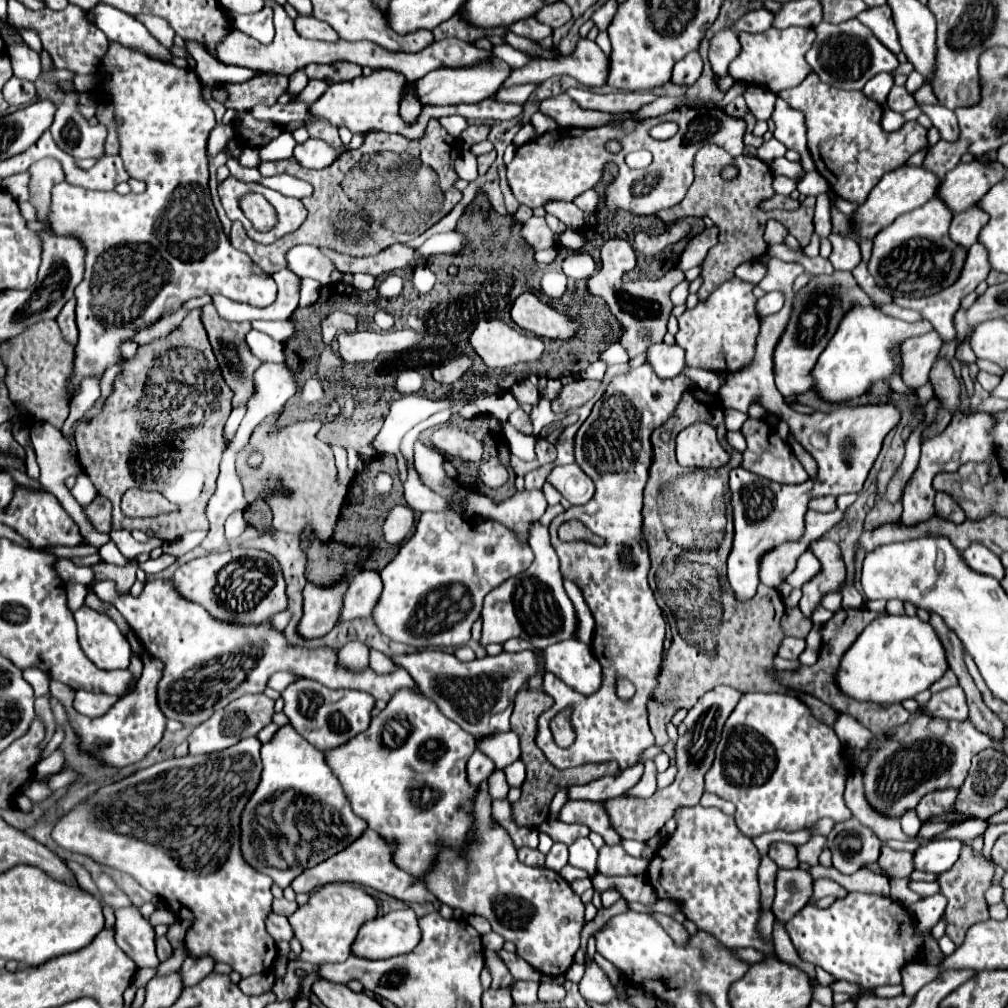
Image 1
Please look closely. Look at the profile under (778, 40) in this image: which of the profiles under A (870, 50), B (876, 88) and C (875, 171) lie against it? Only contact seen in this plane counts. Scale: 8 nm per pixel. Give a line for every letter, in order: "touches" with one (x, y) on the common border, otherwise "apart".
A: touches (808, 50)
B: apart
C: touches (797, 85)

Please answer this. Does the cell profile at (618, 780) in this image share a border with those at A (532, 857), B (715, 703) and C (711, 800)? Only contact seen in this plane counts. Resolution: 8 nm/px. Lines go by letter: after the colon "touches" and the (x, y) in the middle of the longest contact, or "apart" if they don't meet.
A: apart
B: touches (614, 798)
C: apart

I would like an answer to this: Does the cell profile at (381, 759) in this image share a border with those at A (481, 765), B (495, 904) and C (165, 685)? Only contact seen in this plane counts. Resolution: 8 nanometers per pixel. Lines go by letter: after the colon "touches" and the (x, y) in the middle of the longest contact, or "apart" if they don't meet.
A: touches (466, 768)
B: touches (465, 837)
C: touches (400, 688)

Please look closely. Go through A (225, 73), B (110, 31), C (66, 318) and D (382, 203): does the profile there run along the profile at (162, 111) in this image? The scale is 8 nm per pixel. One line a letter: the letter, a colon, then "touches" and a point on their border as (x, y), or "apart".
A: touches (197, 77)
B: touches (165, 61)
C: touches (75, 321)
D: touches (240, 249)

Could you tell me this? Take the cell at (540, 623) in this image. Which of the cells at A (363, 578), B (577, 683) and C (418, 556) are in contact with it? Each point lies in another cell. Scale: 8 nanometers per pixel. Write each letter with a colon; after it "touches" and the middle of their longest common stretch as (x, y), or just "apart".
A: apart
B: touches (556, 642)
C: touches (509, 577)

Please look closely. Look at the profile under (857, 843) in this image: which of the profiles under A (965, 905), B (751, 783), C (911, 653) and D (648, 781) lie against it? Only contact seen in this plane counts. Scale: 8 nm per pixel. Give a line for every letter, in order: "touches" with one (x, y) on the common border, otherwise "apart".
A: apart
B: touches (844, 821)
C: apart
D: apart

